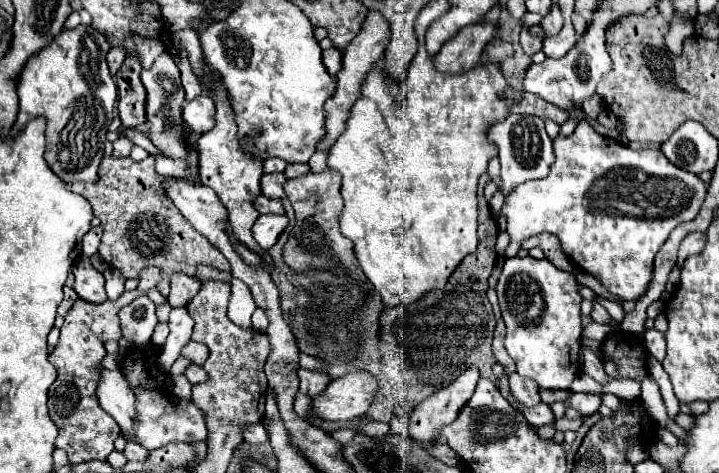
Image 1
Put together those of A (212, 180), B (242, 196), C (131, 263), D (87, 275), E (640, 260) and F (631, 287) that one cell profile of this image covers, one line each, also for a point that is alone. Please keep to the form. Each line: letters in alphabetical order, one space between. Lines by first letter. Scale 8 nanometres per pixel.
A B
C
D
E F

